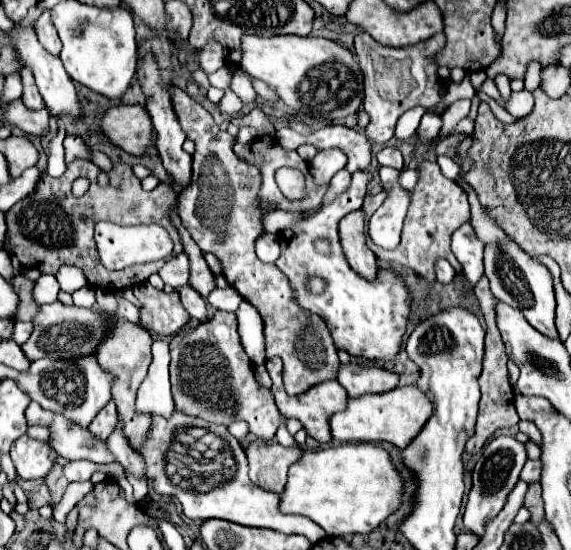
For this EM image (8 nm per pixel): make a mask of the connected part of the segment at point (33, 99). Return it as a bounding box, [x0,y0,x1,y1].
[20,67,44,109]

